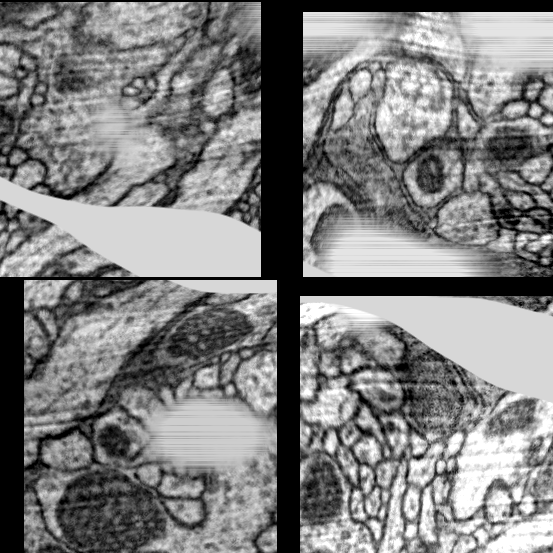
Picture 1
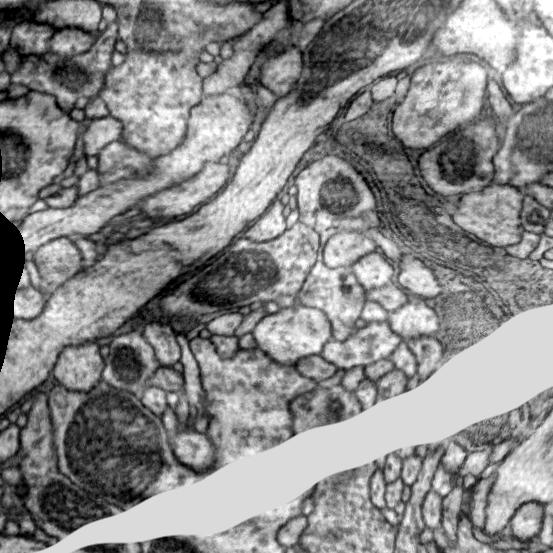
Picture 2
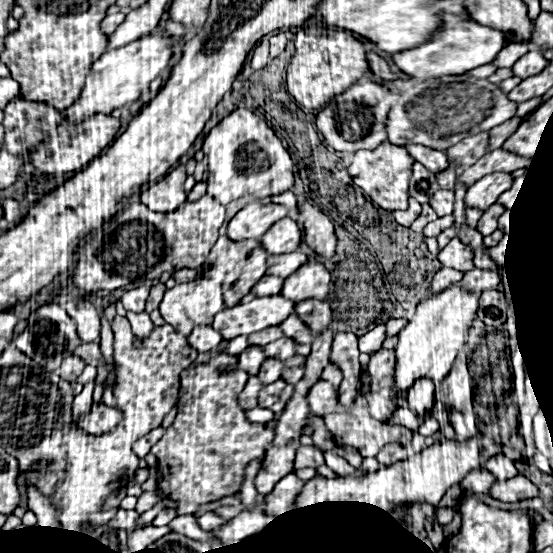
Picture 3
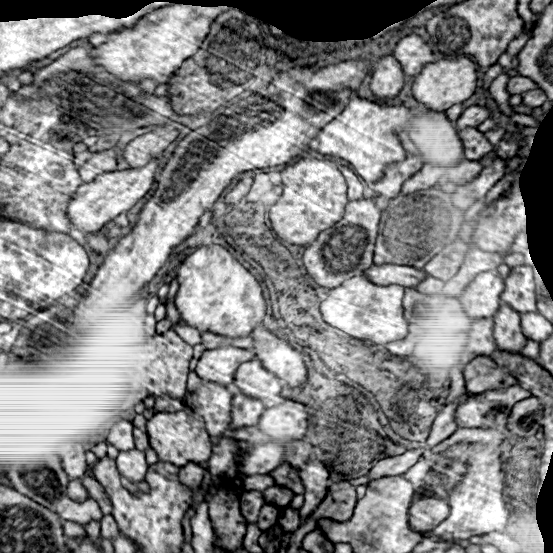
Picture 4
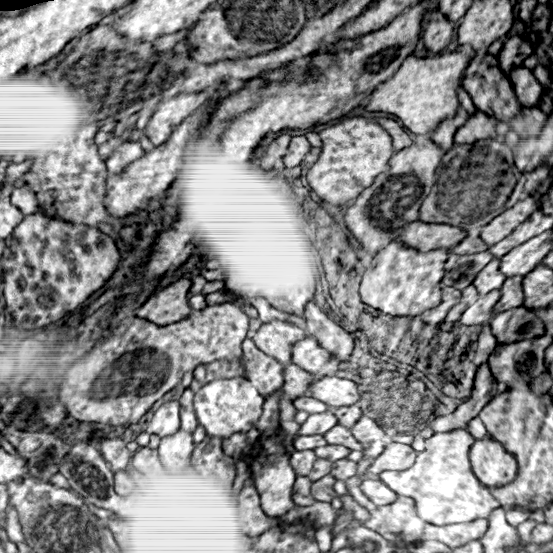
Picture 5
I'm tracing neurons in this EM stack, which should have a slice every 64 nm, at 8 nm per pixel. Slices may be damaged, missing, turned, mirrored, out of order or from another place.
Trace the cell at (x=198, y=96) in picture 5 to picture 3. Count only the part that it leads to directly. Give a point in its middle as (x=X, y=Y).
(x=192, y=6)

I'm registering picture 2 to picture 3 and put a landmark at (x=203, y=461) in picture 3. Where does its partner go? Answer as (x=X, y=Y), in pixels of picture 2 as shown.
(x=349, y=552)

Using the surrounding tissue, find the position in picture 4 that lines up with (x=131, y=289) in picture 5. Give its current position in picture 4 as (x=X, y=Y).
(x=93, y=299)

